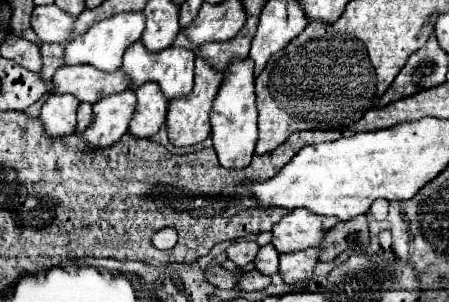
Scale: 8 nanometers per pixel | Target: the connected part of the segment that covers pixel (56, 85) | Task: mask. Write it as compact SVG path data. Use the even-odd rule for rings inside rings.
M77 64L73 68L59 68L51 80L51 94L73 94L79 102L91 102L105 96L113 96L125 90L125 76L121 72L97 72L97 68L89 68L87 64Z

